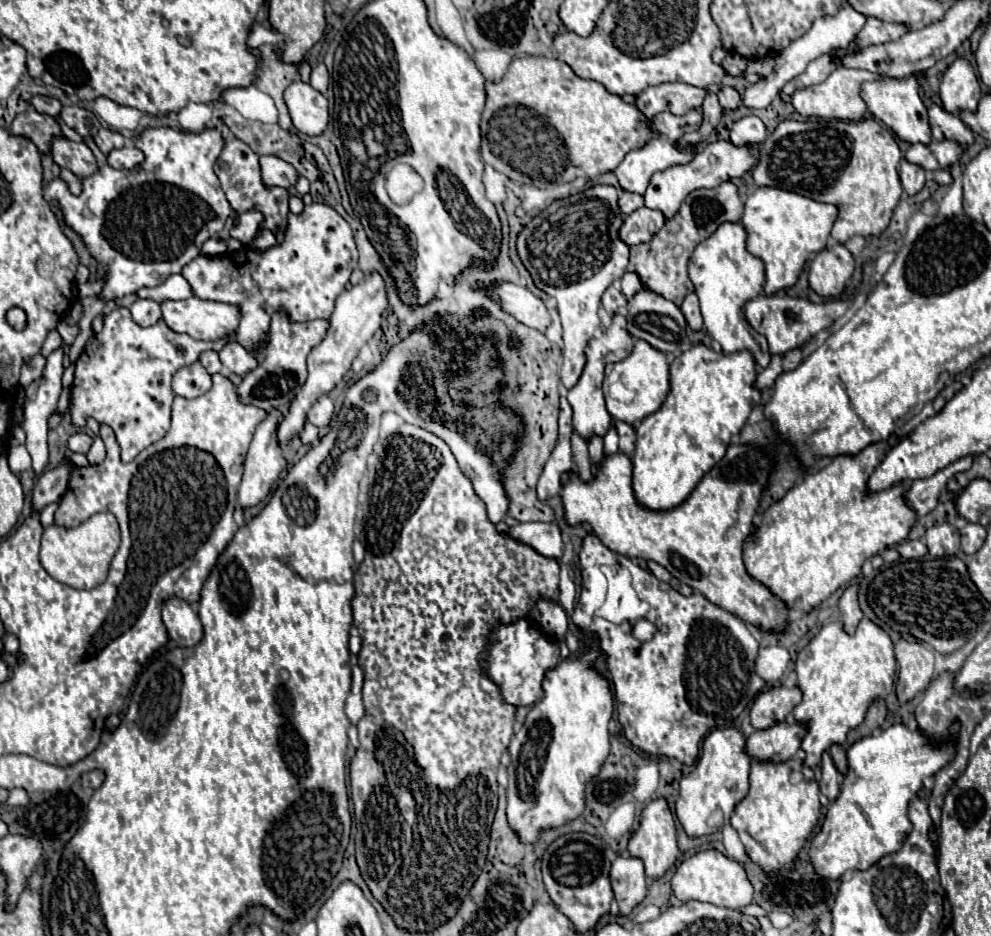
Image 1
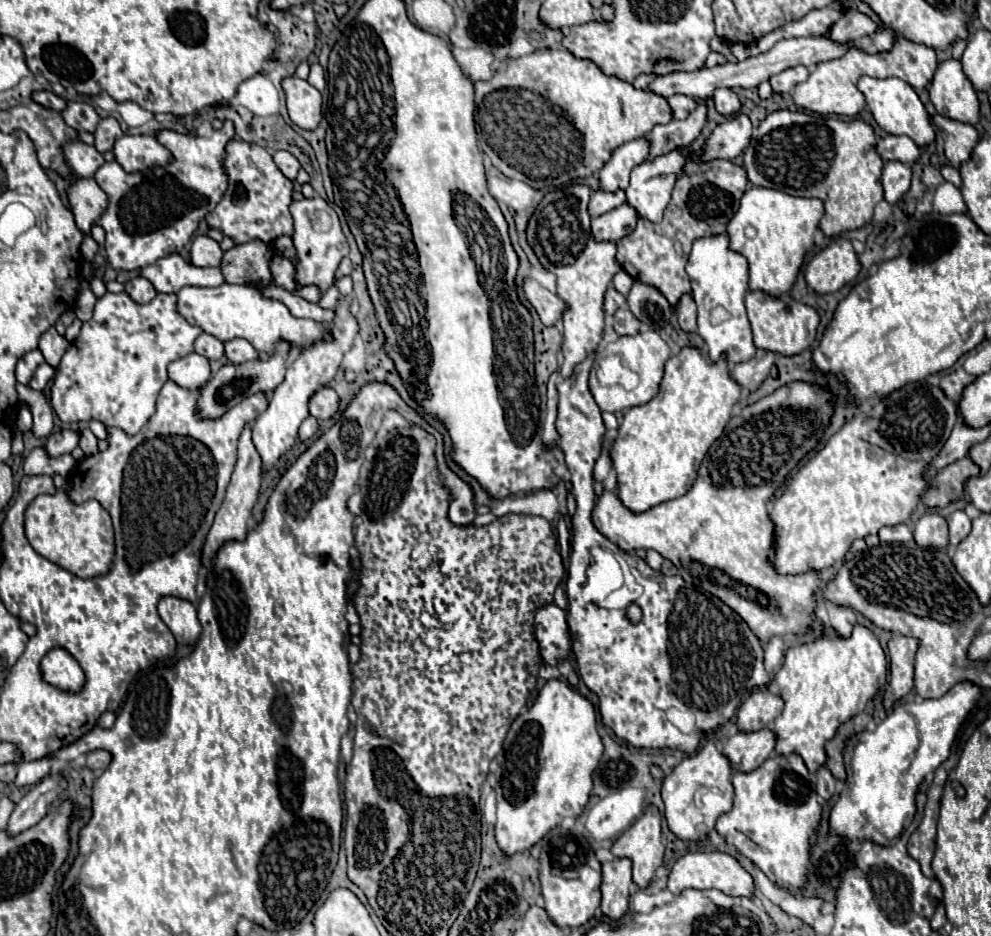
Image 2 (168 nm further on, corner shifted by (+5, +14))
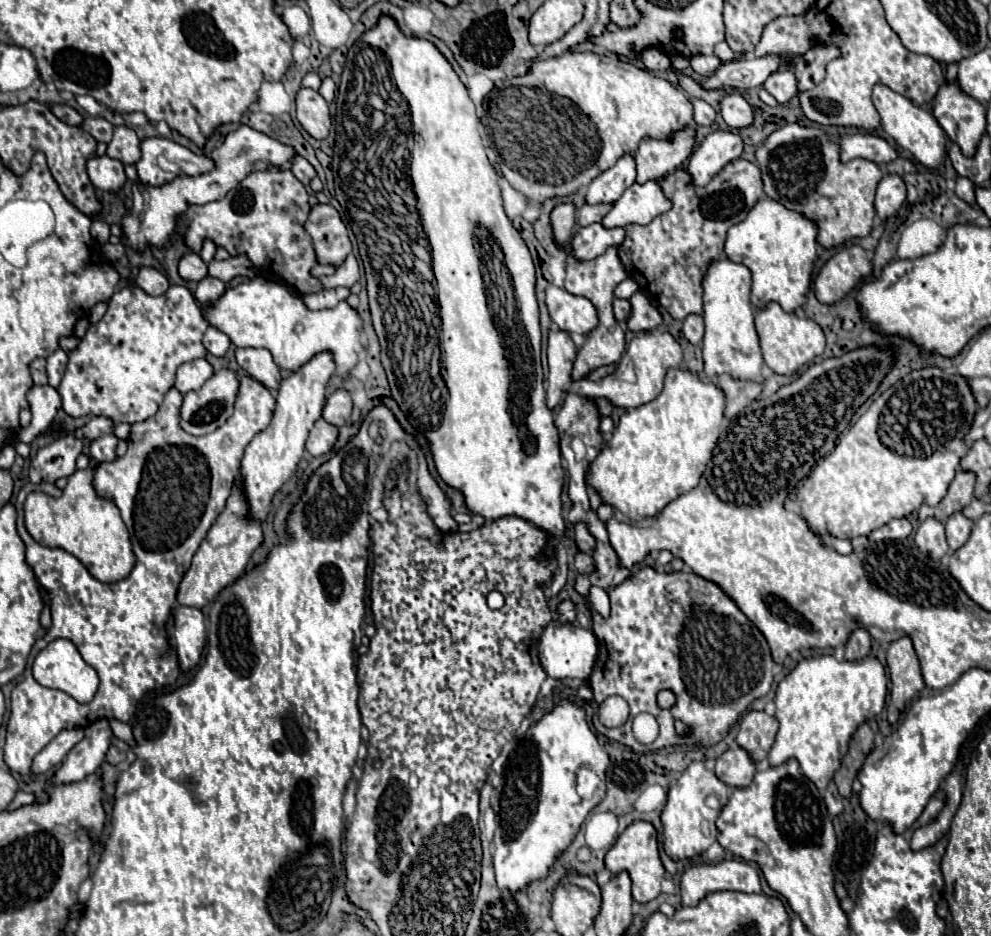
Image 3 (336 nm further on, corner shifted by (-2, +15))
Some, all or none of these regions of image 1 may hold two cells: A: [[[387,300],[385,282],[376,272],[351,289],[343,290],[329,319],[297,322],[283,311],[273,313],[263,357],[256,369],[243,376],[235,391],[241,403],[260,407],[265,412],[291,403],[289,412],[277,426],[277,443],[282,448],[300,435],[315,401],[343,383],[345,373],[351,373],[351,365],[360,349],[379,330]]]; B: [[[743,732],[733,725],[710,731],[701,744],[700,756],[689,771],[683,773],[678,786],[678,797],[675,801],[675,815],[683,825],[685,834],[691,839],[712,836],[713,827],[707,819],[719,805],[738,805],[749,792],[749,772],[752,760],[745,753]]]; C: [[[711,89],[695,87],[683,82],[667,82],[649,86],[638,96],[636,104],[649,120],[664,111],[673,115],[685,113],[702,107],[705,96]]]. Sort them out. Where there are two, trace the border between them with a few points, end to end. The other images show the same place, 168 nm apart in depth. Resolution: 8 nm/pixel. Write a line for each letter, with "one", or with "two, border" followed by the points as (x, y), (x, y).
A: two, border (328, 319), (329, 325), (324, 337), (308, 353), (305, 361), (306, 378), (291, 402)
B: one
C: one

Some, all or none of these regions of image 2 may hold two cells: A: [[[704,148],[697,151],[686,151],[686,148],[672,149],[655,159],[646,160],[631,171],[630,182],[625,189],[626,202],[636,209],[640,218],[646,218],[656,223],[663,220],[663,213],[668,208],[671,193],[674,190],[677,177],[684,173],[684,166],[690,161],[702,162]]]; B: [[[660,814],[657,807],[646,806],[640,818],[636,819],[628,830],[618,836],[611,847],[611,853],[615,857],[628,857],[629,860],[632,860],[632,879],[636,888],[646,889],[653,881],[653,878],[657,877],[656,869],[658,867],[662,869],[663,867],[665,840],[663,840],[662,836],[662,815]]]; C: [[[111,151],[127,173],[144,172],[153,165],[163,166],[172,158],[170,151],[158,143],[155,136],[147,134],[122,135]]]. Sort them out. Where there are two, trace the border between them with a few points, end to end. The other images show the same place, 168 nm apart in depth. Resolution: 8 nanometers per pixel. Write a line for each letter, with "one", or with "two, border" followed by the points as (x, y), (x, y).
A: one
B: one
C: one

